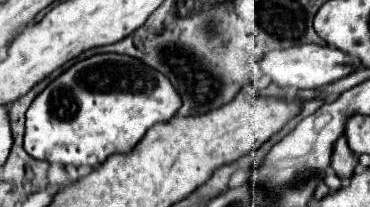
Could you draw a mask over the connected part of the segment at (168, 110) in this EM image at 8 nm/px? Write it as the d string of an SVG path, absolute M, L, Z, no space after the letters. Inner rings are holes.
M96 54L70 66L44 92L36 96L26 112L24 150L36 160L62 166L100 166L110 154L128 154L156 122L168 122L182 106L176 88L168 78L146 66L142 60L120 54Z

